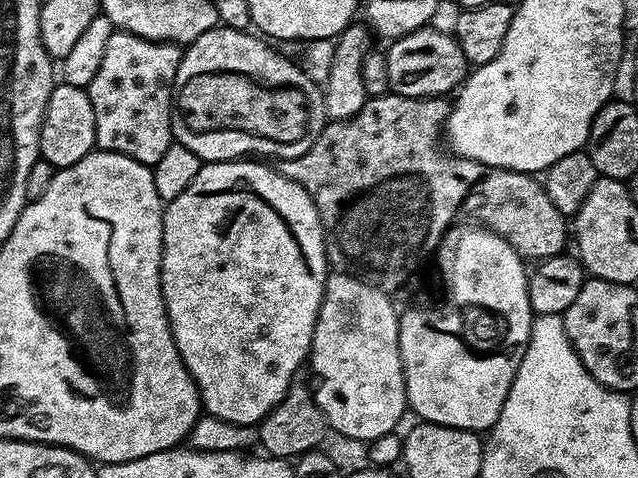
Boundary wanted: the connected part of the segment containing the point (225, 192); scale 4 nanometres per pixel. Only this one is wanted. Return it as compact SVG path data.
M238 159L235 161L210 161L202 164L199 175L195 175L195 179L191 179L191 187L187 187L187 191L183 191L183 195L179 195L173 201L168 202L164 206L165 218L163 219L163 247L161 248L161 290L163 291L163 299L167 307L167 315L169 316L169 326L173 332L175 339L175 347L179 347L179 355L183 359L183 363L187 367L187 371L191 375L191 379L197 384L197 390L201 396L202 410L208 416L215 419L223 419L227 423L235 423L236 425L257 425L262 419L272 411L277 404L287 395L289 386L294 384L297 368L301 364L306 364L307 358L310 356L313 347L313 336L315 335L315 323L317 316L321 310L323 303L323 295L325 294L325 279L327 276L327 262L325 259L325 233L321 229L321 220L317 214L315 203L311 199L311 195L307 195L307 191L303 191L303 187L297 181L287 179L276 168L267 166L257 159Z

